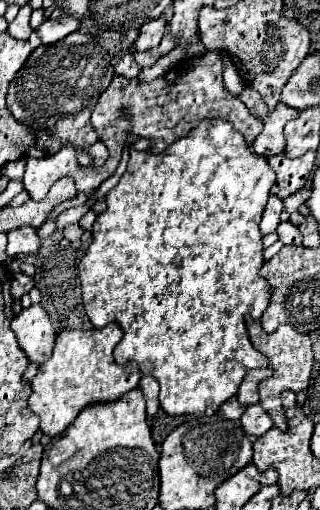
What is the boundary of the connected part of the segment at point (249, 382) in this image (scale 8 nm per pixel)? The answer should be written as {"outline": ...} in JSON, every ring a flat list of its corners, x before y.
{"outline":[[268,367,268,369,252,369,246,373,242,385,240,385,240,391,238,391,238,401,242,405,254,405,260,401,260,395,258,395,258,385,260,381,268,379,270,375,274,375,274,371]]}

